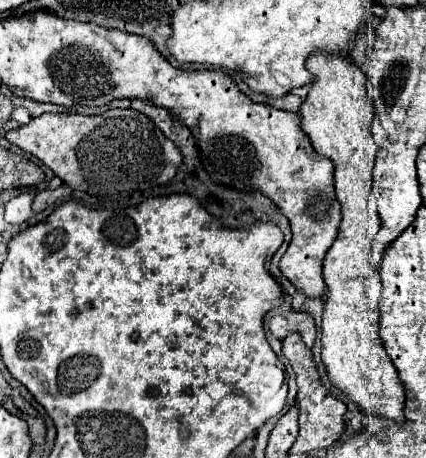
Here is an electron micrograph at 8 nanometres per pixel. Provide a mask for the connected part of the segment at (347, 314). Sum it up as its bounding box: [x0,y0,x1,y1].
[302,53,404,423]

